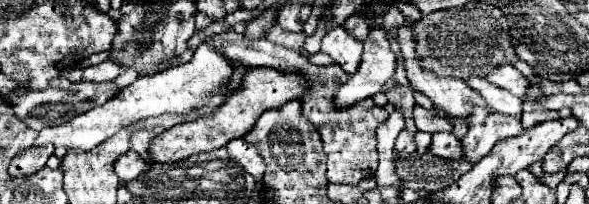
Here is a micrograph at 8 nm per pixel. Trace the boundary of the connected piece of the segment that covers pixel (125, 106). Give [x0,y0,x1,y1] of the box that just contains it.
[34,44,232,150]

